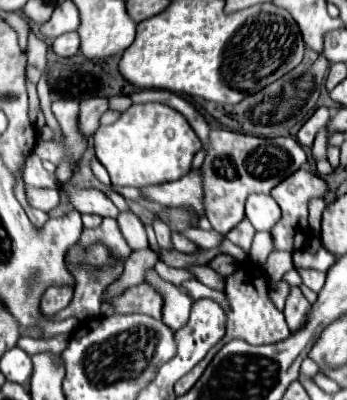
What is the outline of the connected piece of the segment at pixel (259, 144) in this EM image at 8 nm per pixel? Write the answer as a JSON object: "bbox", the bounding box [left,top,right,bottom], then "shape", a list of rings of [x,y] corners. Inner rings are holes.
{"bbox":[204,129,306,235],"shape":[[[216,129],[210,131],[210,143],[206,147],[208,155],[204,159],[204,207],[206,215],[212,223],[212,229],[218,233],[226,235],[230,229],[234,229],[242,219],[244,219],[244,203],[246,197],[252,193],[270,193],[280,181],[284,181],[288,175],[298,171],[302,165],[306,165],[306,153],[298,141],[292,137],[274,137],[274,139],[264,139],[264,137],[252,137],[228,129]]]}

